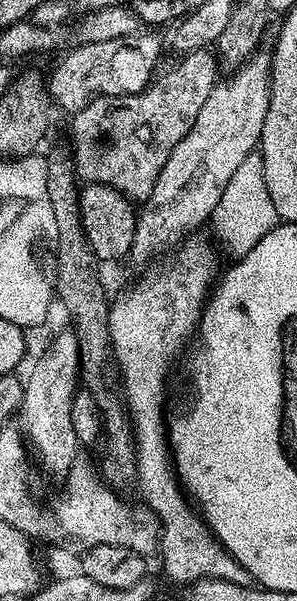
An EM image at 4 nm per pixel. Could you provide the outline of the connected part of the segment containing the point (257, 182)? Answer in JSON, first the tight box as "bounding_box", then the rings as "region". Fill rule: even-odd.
{"bounding_box":[211,153,279,257],"region":[[[252,153],[238,165],[235,173],[223,191],[219,203],[215,205],[211,216],[211,224],[217,230],[216,242],[221,242],[220,250],[232,257],[240,257],[251,253],[271,229],[279,225],[275,204],[271,202],[271,193],[267,193],[267,177],[263,173],[263,157],[259,153]]]}

